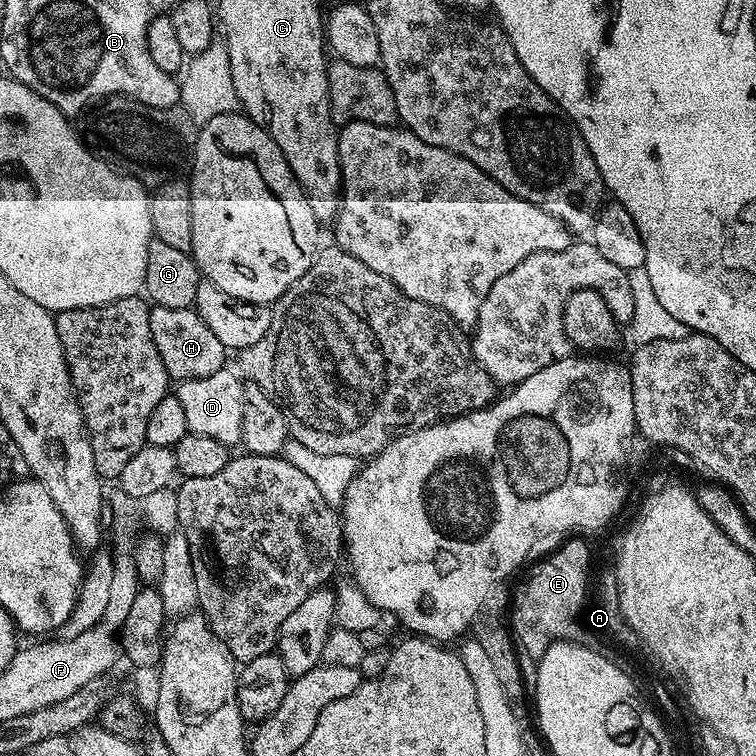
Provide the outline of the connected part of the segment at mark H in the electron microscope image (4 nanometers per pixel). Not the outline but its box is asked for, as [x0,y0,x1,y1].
[150,306,226,381]

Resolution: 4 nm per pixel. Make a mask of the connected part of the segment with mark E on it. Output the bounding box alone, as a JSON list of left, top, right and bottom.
[510,536,586,692]

